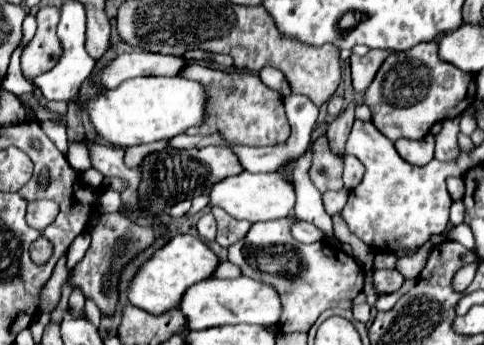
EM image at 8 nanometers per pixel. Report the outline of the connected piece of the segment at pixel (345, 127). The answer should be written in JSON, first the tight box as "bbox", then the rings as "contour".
{"bbox":[327,103,355,155],"contour":[[[349,103],[347,109],[333,123],[329,123],[327,137],[329,137],[331,149],[337,155],[345,153],[345,141],[347,141],[347,137],[351,133],[351,125],[353,125],[353,111],[355,111],[355,103]]]}

